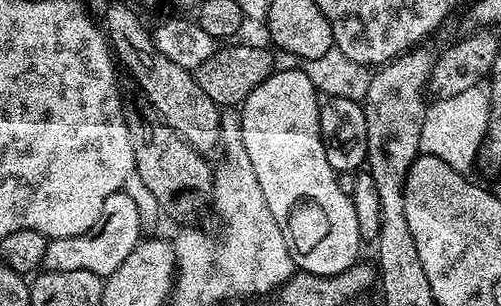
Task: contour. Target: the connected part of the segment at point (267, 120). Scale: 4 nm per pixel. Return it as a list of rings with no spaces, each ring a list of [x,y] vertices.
[[[276,70],[271,73],[270,80],[261,82],[261,86],[243,100],[239,117],[245,154],[249,154],[249,162],[253,162],[261,190],[265,190],[265,202],[269,202],[269,210],[273,210],[273,218],[277,218],[289,242],[296,269],[317,276],[332,276],[349,270],[349,266],[357,263],[358,256],[355,255],[359,252],[361,239],[354,202],[351,198],[343,200],[345,189],[338,184],[333,166],[327,165],[319,129],[320,103],[320,97],[313,94],[313,87],[302,71]]]

